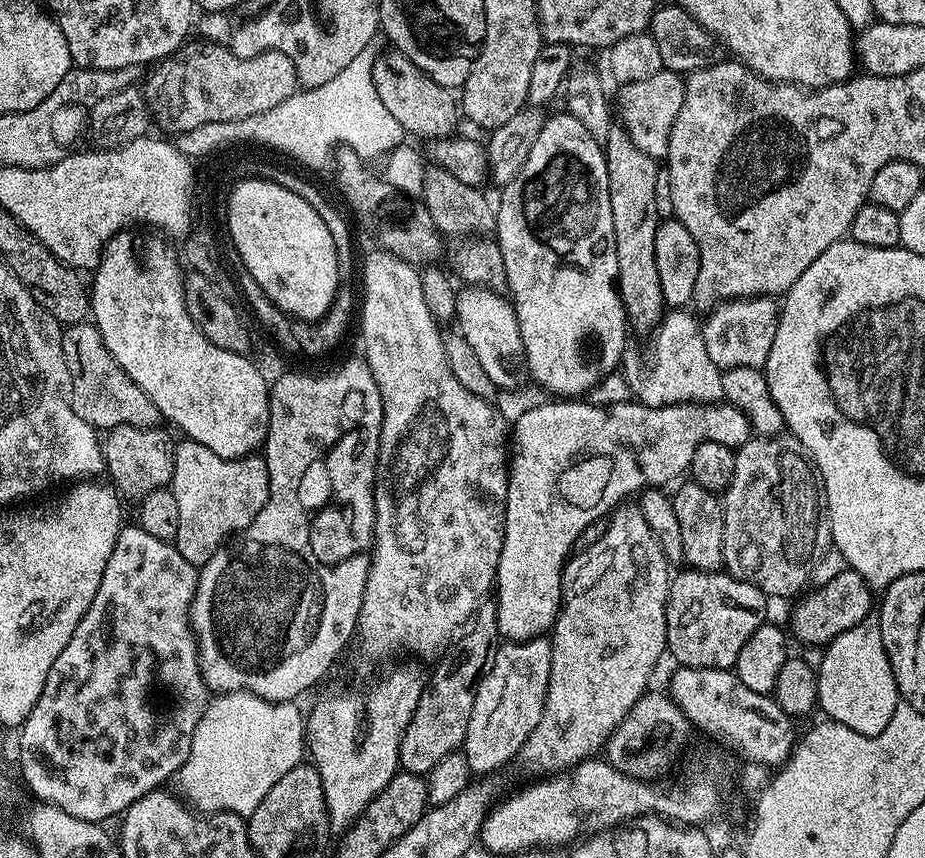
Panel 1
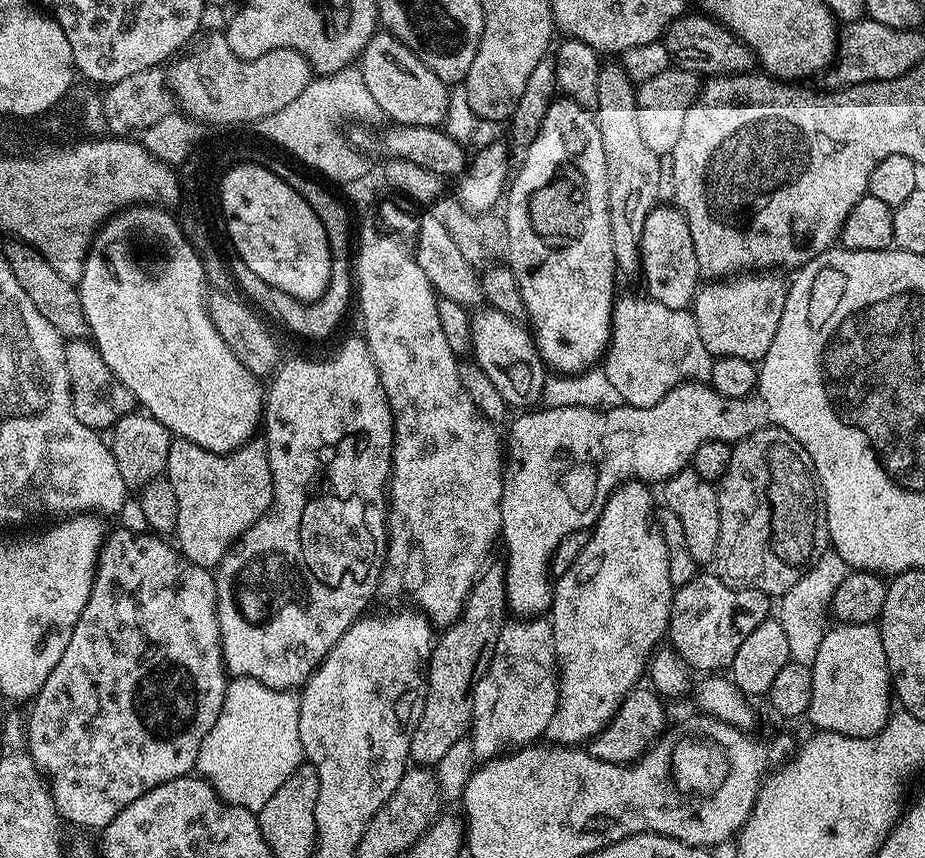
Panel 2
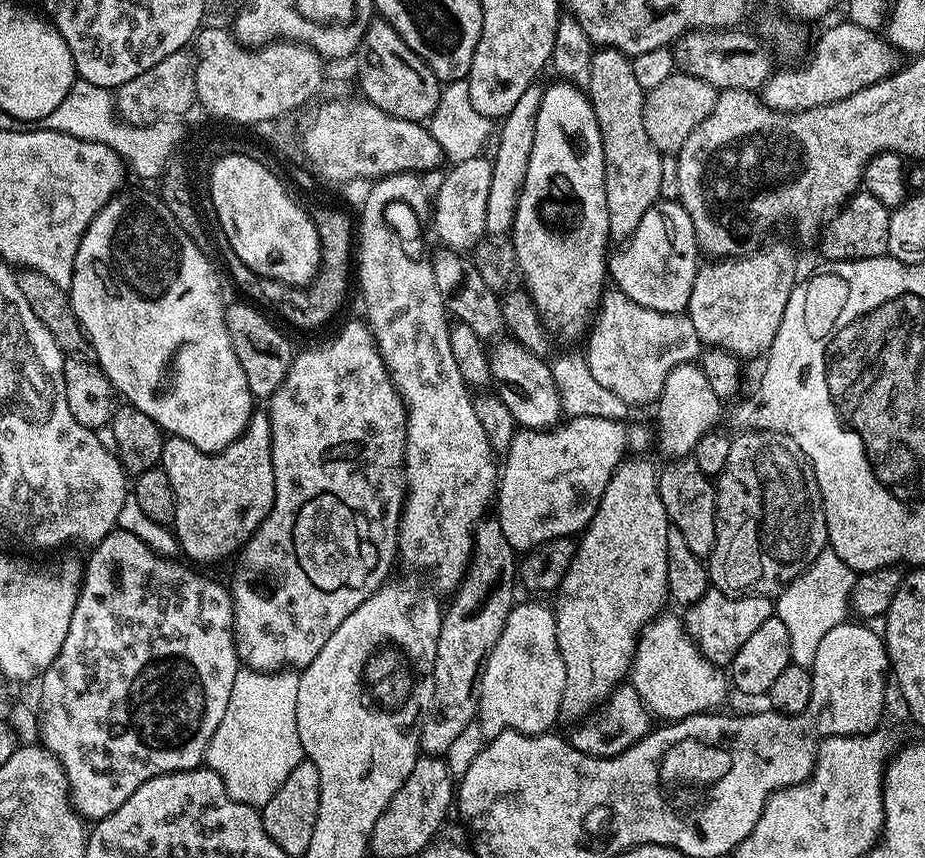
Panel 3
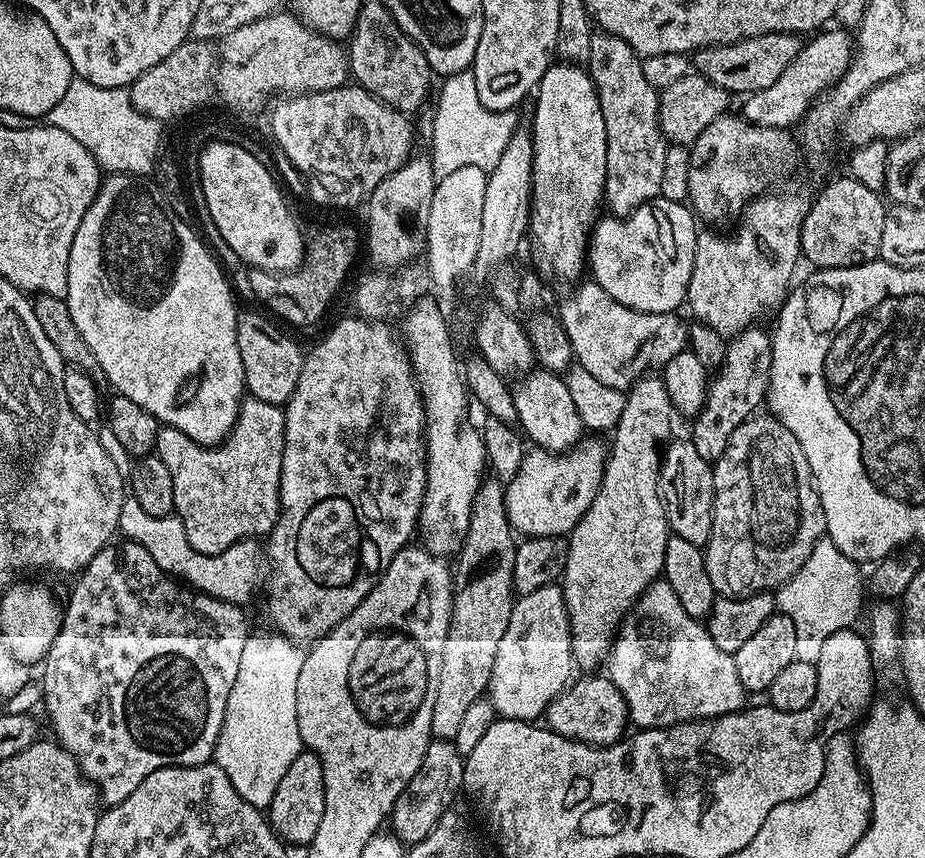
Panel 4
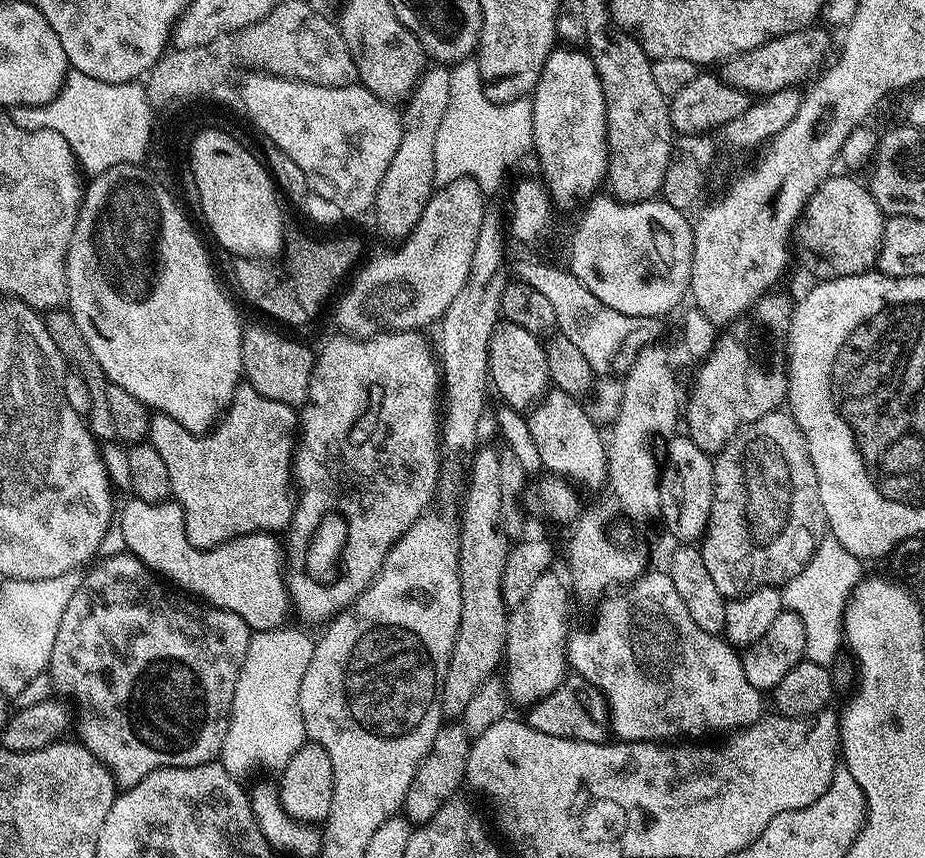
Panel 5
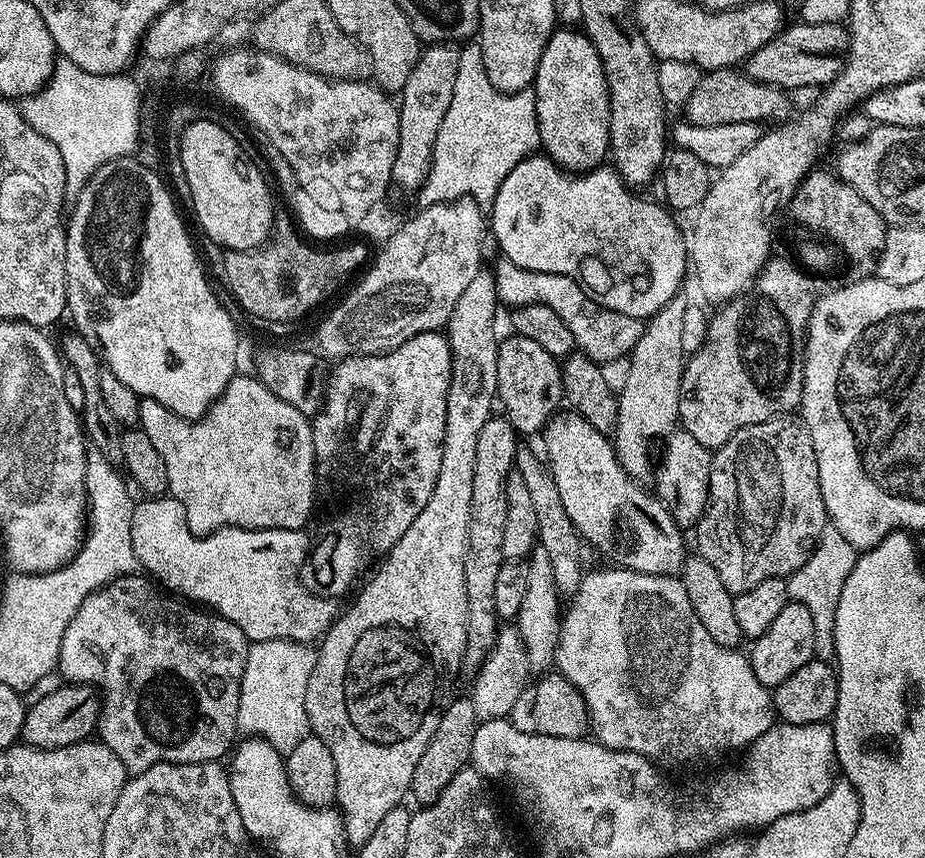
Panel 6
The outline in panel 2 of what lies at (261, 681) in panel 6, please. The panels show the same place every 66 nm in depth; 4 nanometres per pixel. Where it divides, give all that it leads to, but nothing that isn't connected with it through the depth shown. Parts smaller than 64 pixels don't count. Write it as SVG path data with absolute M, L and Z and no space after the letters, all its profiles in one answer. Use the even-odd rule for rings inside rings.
M245 676L229 679L222 710L198 750L195 771L221 800L259 813L274 790L305 763L298 738L300 698L295 691L268 688Z

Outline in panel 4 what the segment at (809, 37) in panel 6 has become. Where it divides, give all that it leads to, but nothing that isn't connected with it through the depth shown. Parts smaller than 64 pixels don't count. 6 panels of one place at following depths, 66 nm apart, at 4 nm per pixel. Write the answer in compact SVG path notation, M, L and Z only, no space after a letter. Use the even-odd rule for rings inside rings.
M771 32L761 36L745 36L733 44L716 44L713 48L701 48L694 56L694 68L699 75L704 76L714 86L722 86L730 94L744 92L751 94L758 90L766 90L774 82L802 47L799 35L790 32Z

